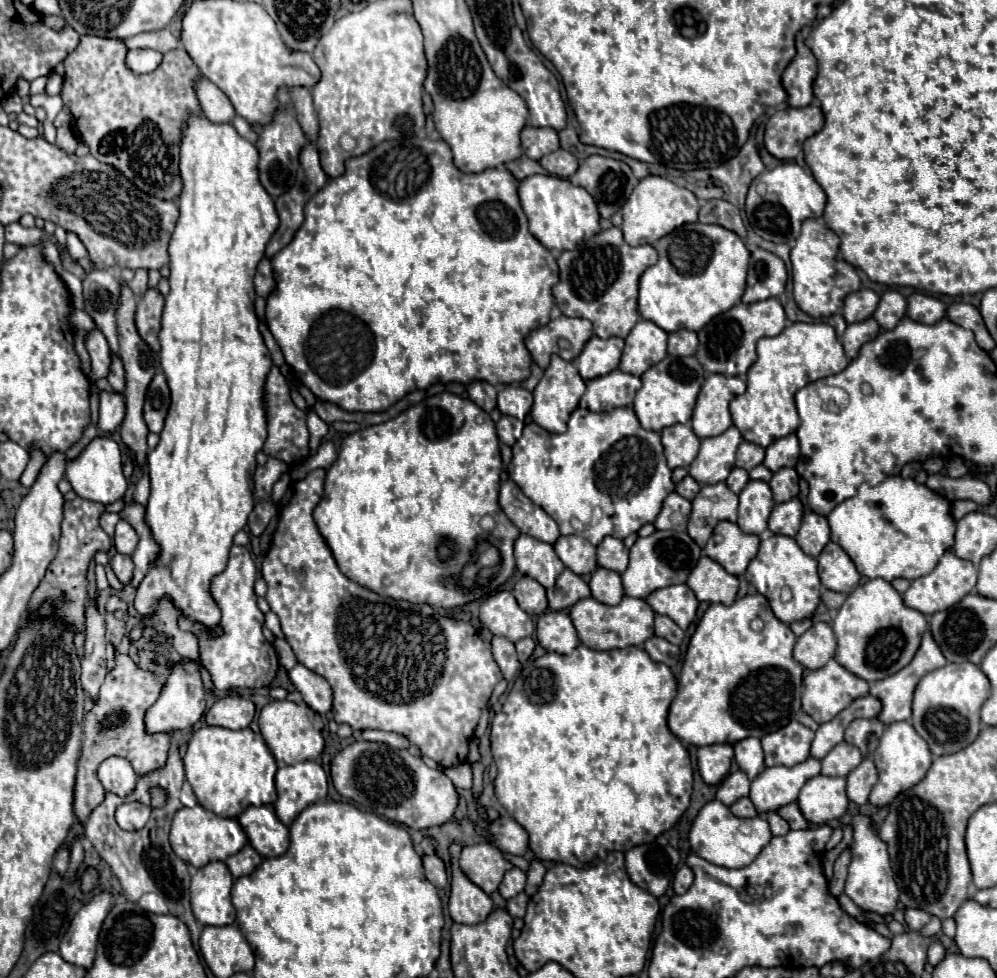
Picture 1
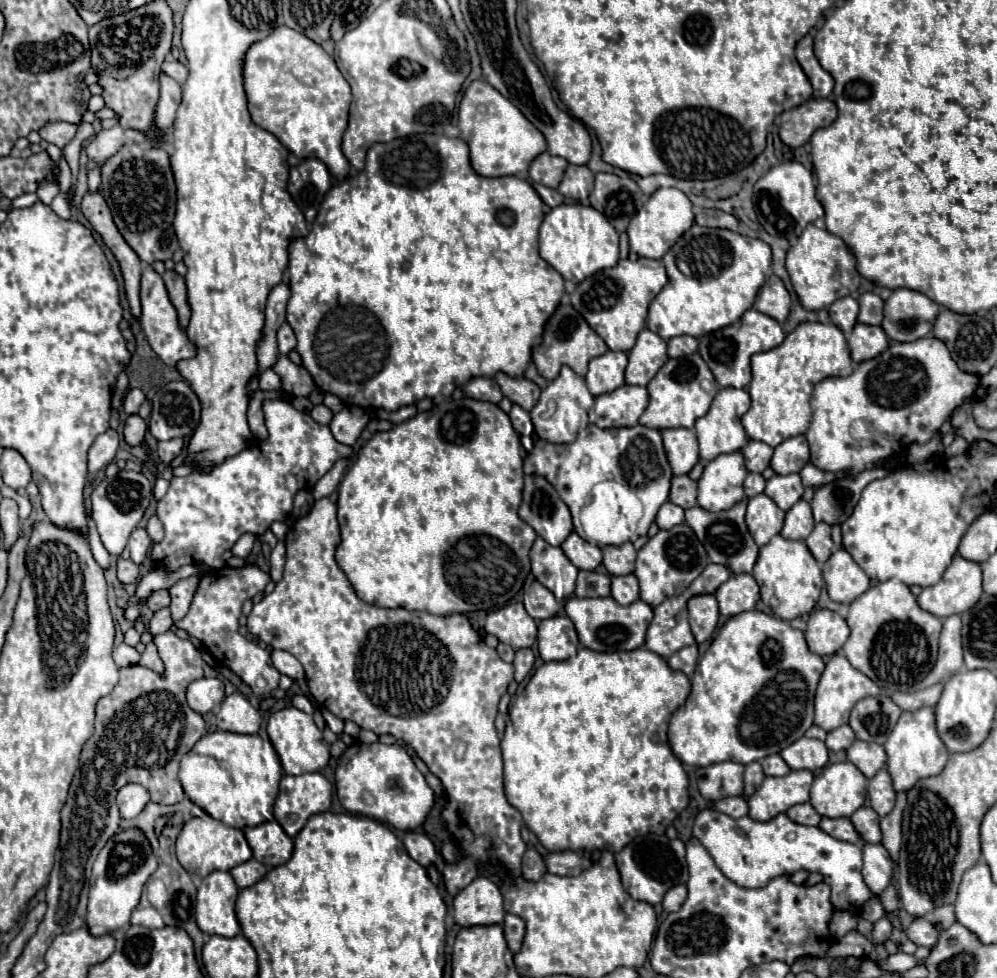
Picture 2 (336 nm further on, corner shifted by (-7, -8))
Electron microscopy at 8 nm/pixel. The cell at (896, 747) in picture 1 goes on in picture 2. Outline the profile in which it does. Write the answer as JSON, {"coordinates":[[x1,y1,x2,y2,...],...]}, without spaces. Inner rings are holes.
{"coordinates":[[925,706,915,712,903,712,891,736,885,742,885,752,887,752,887,770,891,772,895,792,901,792,901,790,907,792,921,778,939,774,947,764,949,752,945,744,941,742,937,728,935,728,935,708]]}

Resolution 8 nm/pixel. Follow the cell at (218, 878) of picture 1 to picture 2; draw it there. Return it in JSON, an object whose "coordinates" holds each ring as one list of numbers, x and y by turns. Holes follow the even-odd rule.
{"coordinates":[[211,872,203,878,197,892,197,926,205,934,237,936,241,932,235,916,237,884,229,872]]}

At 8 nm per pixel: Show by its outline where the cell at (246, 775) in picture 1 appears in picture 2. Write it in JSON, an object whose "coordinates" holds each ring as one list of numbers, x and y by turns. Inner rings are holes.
{"coordinates":[[223,730,203,736,191,752,183,756,179,770,179,782,187,798,231,828,247,828,273,820,273,804,281,776,283,768,268,739]]}

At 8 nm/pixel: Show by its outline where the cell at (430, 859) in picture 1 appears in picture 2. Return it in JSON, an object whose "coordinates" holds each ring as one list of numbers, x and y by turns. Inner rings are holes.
{"coordinates":[[407,832,403,838,403,844,405,844,409,856,425,868,437,860,437,850,435,850,433,842,421,832]]}

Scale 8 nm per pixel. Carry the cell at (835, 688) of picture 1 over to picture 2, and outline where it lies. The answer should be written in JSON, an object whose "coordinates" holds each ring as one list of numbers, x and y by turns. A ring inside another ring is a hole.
{"coordinates":[[833,654,825,664,825,670,821,674,821,680,819,680,819,686,815,692,815,724,827,732,835,730,835,728,847,724,851,708,863,696,879,696,879,694,881,694,881,688,871,678,867,678,863,672,853,668,843,654]]}

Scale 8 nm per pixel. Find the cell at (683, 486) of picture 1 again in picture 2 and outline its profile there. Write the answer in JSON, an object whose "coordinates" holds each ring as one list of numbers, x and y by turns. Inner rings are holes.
{"coordinates":[[675,476,671,480,671,494,669,500,683,510,697,506,697,482,691,480,689,476]]}

